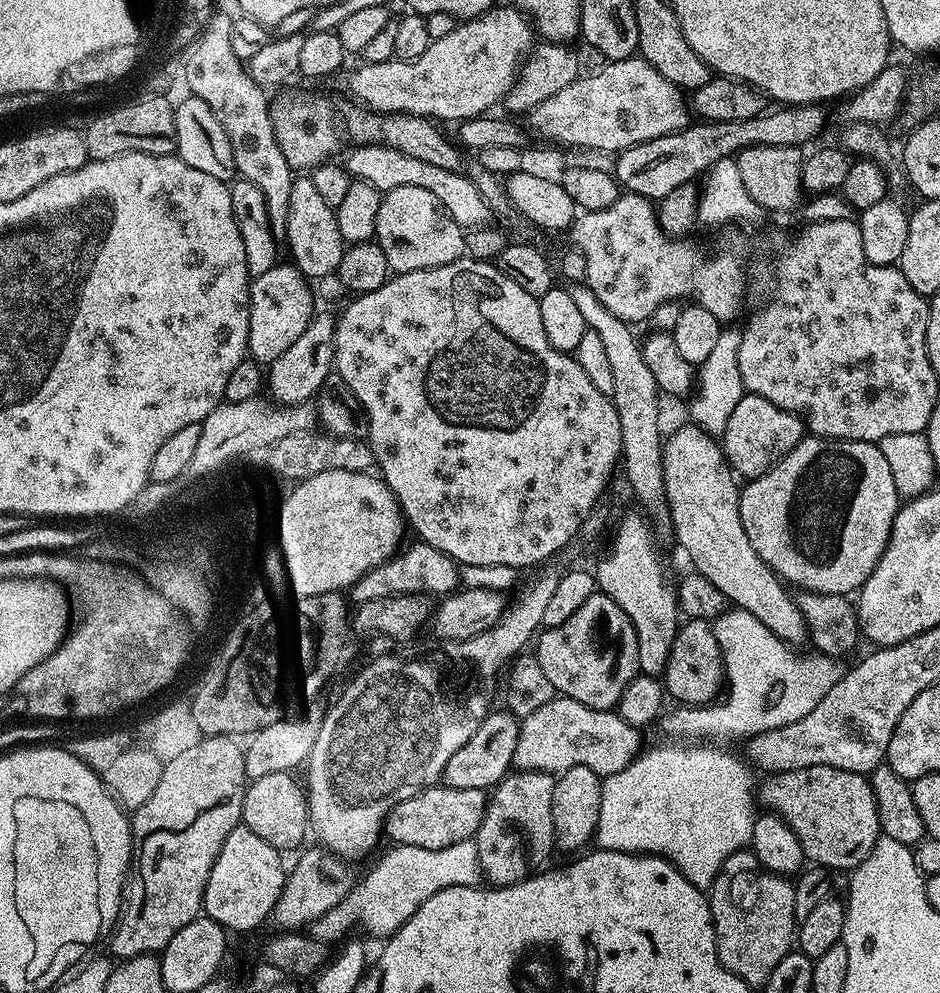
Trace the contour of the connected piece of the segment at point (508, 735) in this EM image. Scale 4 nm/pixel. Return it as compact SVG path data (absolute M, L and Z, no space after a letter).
M492 710L474 730L474 734L454 754L450 754L450 762L446 762L442 777L443 787L458 790L474 790L482 788L491 790L508 775L513 767L512 759L518 747L521 717L514 713Z

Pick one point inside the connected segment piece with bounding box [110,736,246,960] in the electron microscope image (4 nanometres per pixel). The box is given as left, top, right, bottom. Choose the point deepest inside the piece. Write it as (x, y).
(178, 832)

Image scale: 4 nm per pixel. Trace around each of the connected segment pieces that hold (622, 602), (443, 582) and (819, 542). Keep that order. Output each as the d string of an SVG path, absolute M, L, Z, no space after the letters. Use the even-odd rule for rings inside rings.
M639 511L636 512L625 514L620 529L612 536L612 545L604 560L598 561L594 567L594 575L597 589L621 608L634 626L638 638L640 672L659 677L670 658L670 646L676 637L678 592L673 585L672 588L668 585L664 560L656 549L658 541L647 519Z
M415 542L403 549L399 554L387 560L380 567L368 572L357 584L353 584L350 595L356 602L365 600L382 600L386 596L401 594L451 594L457 591L462 580L462 572L456 561L446 554L442 554L434 546L423 542ZM457 583L457 584L456 584Z
M805 435L804 439L798 442L798 446L794 446L794 450L790 450L790 454L780 459L770 471L751 477L745 484L748 485L740 488L742 530L746 530L746 538L750 538L750 546L754 546L758 558L769 564L781 580L789 585L797 584L797 589L835 596L855 593L864 585L866 578L870 578L874 566L878 566L880 555L884 553L884 547L888 544L896 511L902 503L902 498L894 486L894 474L890 474L890 466L886 463L886 457L882 455L879 443L871 444L865 440L825 440L823 436Z

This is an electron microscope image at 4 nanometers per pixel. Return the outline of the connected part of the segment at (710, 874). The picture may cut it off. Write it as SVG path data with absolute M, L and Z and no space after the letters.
M656 744L653 748L645 747L620 773L603 777L595 847L606 852L663 856L694 887L711 889L726 858L735 852L745 851L752 842L756 816L748 816L748 788L740 784L740 775L745 768L742 760L741 764L734 753L715 748L712 744Z

